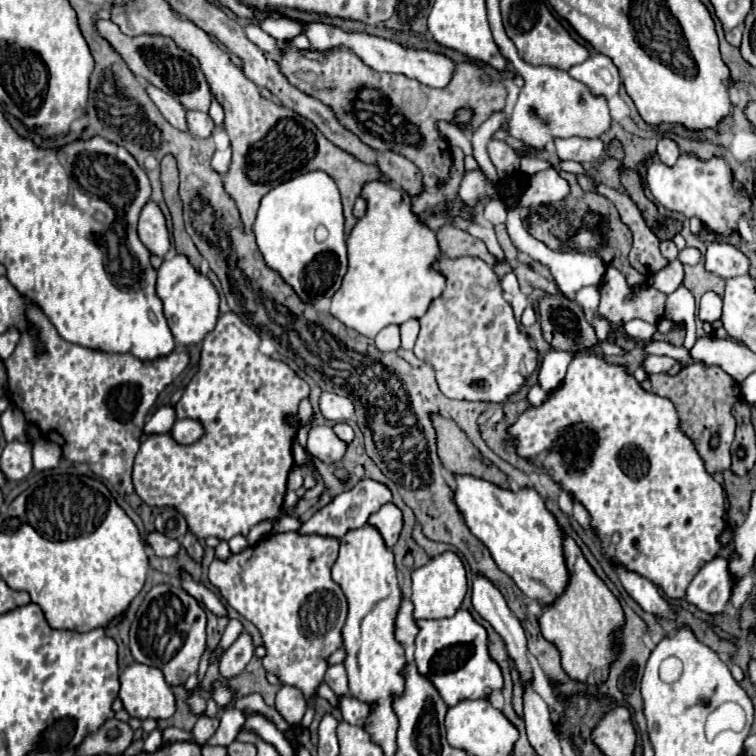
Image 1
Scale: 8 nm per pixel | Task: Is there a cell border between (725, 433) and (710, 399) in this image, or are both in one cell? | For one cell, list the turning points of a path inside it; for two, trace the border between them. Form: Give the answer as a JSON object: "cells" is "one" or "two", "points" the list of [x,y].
{"cells":"one","points":[[717,402]]}

